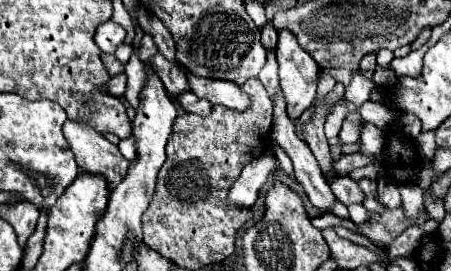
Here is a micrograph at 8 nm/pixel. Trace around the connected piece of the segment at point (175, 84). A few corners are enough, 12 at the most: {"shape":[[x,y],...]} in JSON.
{"shape":[[161,52],[151,58],[171,96],[189,90],[185,72]]}

